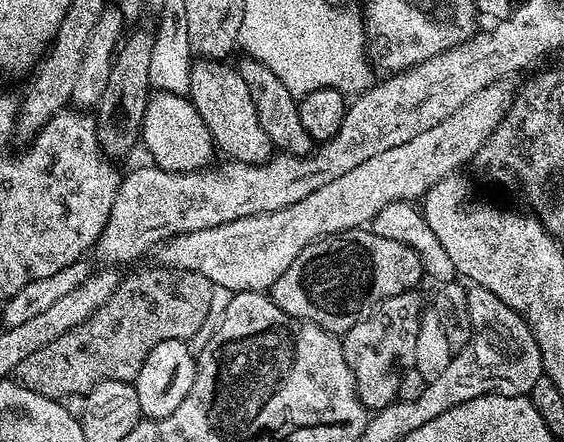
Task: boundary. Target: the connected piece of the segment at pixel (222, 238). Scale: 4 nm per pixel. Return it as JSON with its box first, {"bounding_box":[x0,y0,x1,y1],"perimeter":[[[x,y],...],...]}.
{"bounding_box":[157,80,512,292],"perimeter":[[[499,80],[484,88],[475,98],[464,103],[459,110],[452,112],[436,128],[428,128],[428,132],[420,132],[420,136],[408,140],[408,144],[396,144],[396,148],[388,148],[388,152],[380,152],[380,156],[372,156],[364,160],[344,176],[336,176],[332,184],[324,184],[324,188],[316,188],[304,200],[296,200],[296,204],[288,204],[288,208],[273,210],[271,214],[253,214],[247,218],[240,217],[231,222],[221,222],[218,226],[209,226],[196,232],[175,234],[167,237],[166,242],[158,250],[157,261],[164,266],[180,266],[185,270],[195,270],[210,279],[217,286],[224,286],[237,292],[239,290],[265,291],[272,286],[278,275],[296,260],[296,256],[308,245],[328,234],[339,234],[342,230],[357,230],[365,227],[371,218],[393,202],[421,199],[441,178],[451,177],[466,161],[473,159],[482,149],[488,136],[498,126],[498,122],[506,112],[512,98],[512,90],[506,87],[505,81]]]}

